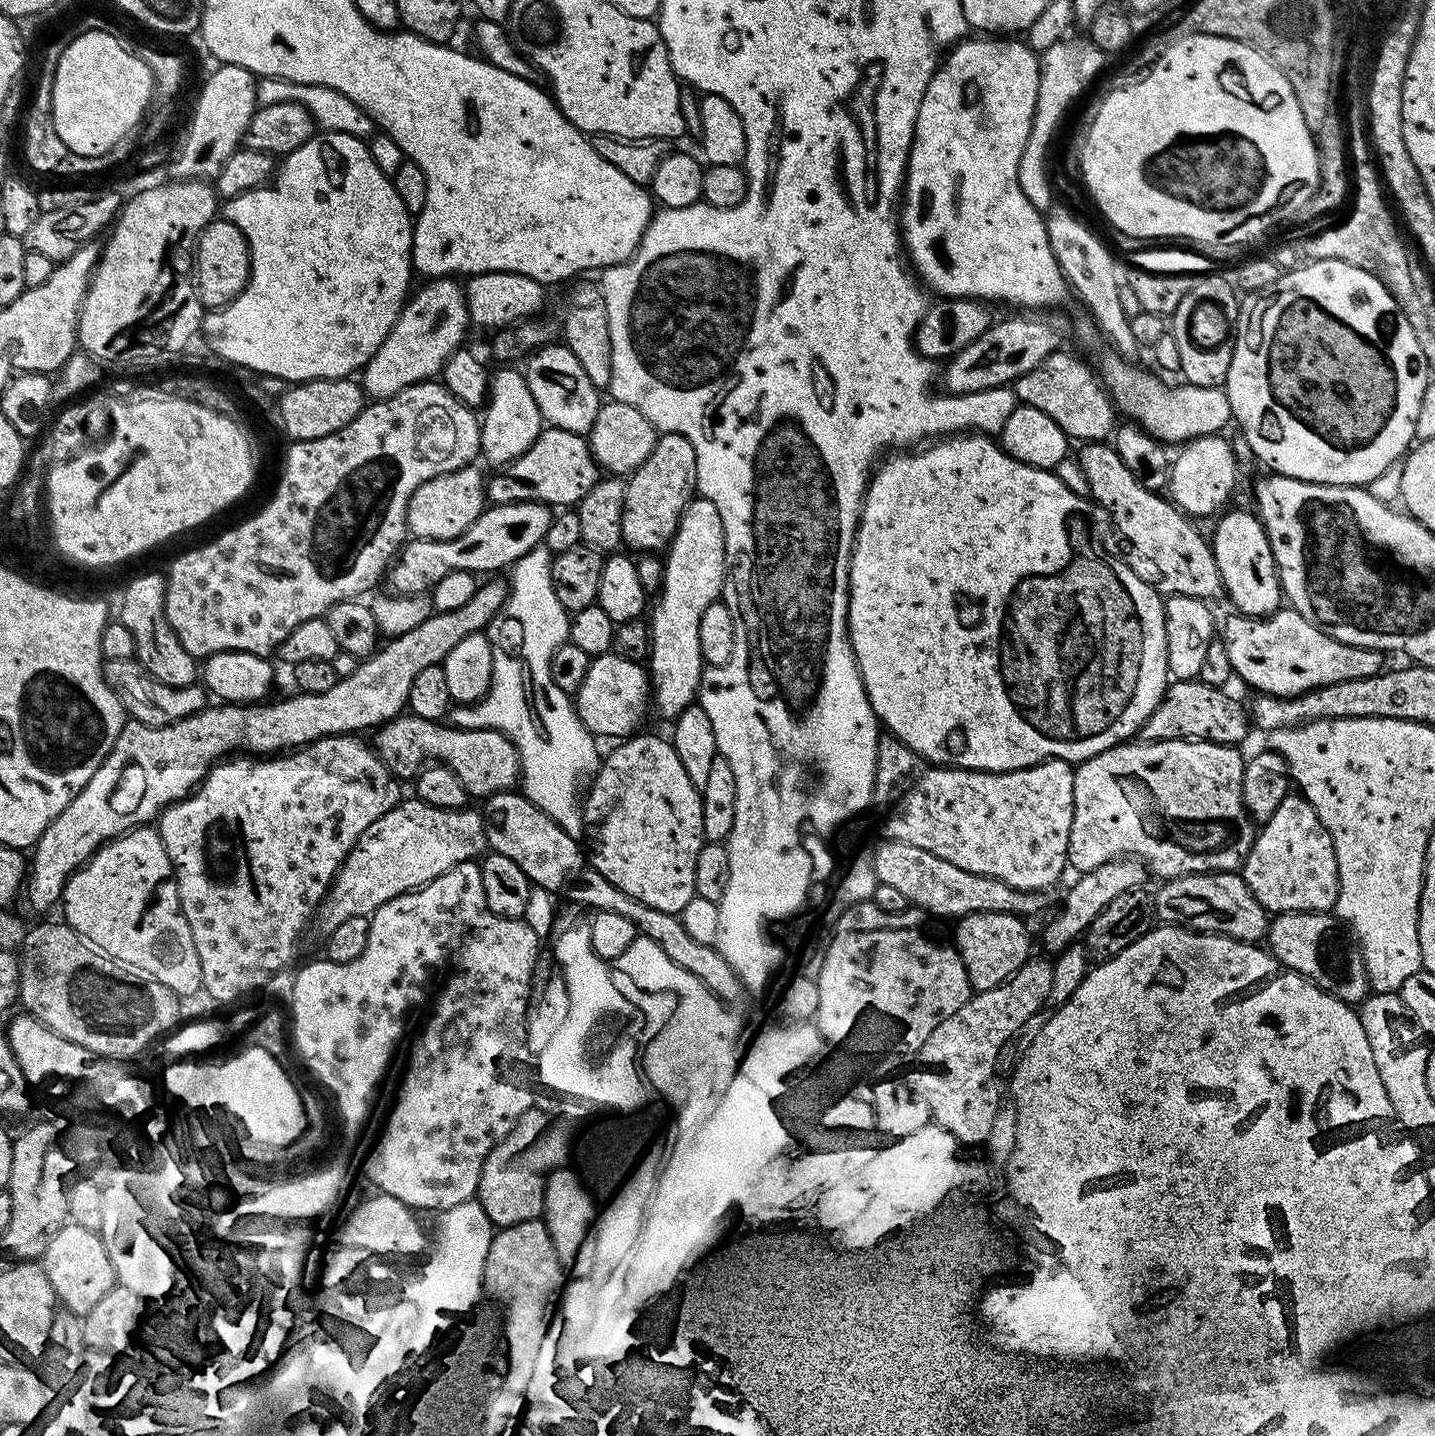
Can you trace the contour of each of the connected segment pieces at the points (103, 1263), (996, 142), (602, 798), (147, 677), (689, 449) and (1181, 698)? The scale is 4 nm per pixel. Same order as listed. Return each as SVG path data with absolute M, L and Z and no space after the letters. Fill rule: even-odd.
M68 1222L48 1239L48 1245L42 1257L42 1267L57 1301L74 1315L83 1317L102 1299L116 1283L114 1262L106 1254L106 1246L99 1232L91 1232L82 1226Z
M968 38L957 43L943 57L936 73L930 78L930 86L926 86L926 94L918 106L918 118L914 126L912 145L908 151L908 170L904 174L902 185L902 203L898 208L902 248L910 261L911 271L929 289L932 287L937 292L937 297L964 297L983 302L997 300L1000 304L1013 304L1016 307L1013 309L1016 310L1052 310L1048 308L1062 303L1067 296L1070 296L1070 285L1068 279L1064 277L1064 271L1061 270L1060 263L1054 258L1054 250L1050 246L1050 238L1044 225L1044 216L1032 205L1030 198L1026 198L1026 194L1020 185L1020 159L1026 150L1026 142L1032 133L1032 121L1037 119L1038 116L1040 57L1020 38L972 39Z
M633 734L620 744L608 757L603 760L602 763L595 769L594 775L591 777L592 789L588 792L588 797L583 797L582 800L582 832L586 837L588 835L588 844L586 840L586 848L590 853L590 859L593 866L598 870L598 874L602 874L602 878L606 878L610 881L612 885L618 890L622 890L626 894L630 894L630 898L638 898L638 902L646 902L646 906L654 906L654 910L662 910L663 912L671 912L673 914L678 914L682 910L682 906L686 906L686 902L690 902L690 898L694 898L697 894L694 890L694 862L698 862L698 850L705 844L704 831L702 830L702 802L700 801L700 790L690 782L690 778L686 775L686 770L682 767L682 762L678 762L678 754L674 750L671 739L665 738L664 740L660 736L640 736L641 734Z
M134 658L130 660L104 660L104 681L114 690L114 694L122 702L125 713L131 719L149 724L157 728L173 724L206 707L206 692L199 683L190 686L166 686L166 682L158 682Z
M677 432L657 435L656 445L640 466L627 477L622 510L622 541L636 554L660 554L671 544L685 508L694 496L696 455L690 438Z
M1199 679L1195 680L1172 680L1168 689L1164 691L1164 697L1160 705L1146 718L1146 722L1138 733L1141 741L1150 740L1209 740L1215 744L1231 744L1233 746L1243 745L1243 740L1248 736L1248 724L1250 728L1250 712L1244 708L1223 687L1211 688Z

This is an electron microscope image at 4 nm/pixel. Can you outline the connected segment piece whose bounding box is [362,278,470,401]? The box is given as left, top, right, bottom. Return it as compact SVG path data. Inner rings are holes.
M432 278L411 293L400 316L394 322L386 342L378 346L362 369L362 387L373 401L385 400L406 386L414 386L439 377L444 363L465 343L464 331L470 328L464 284L456 278Z

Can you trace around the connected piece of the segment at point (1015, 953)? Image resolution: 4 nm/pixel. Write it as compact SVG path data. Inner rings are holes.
M979 912L964 917L955 925L954 943L976 992L1005 984L1021 966L1028 963L1028 932L1024 924L1021 917L1012 916L1009 912Z

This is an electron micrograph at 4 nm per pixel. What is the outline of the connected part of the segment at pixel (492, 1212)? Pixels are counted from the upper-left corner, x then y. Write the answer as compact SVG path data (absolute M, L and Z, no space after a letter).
M533 1106L518 1118L514 1130L510 1130L510 1134L506 1134L486 1158L475 1199L497 1229L518 1226L518 1222L538 1220L544 1215L548 1174L554 1167L549 1123L550 1116L540 1106Z

